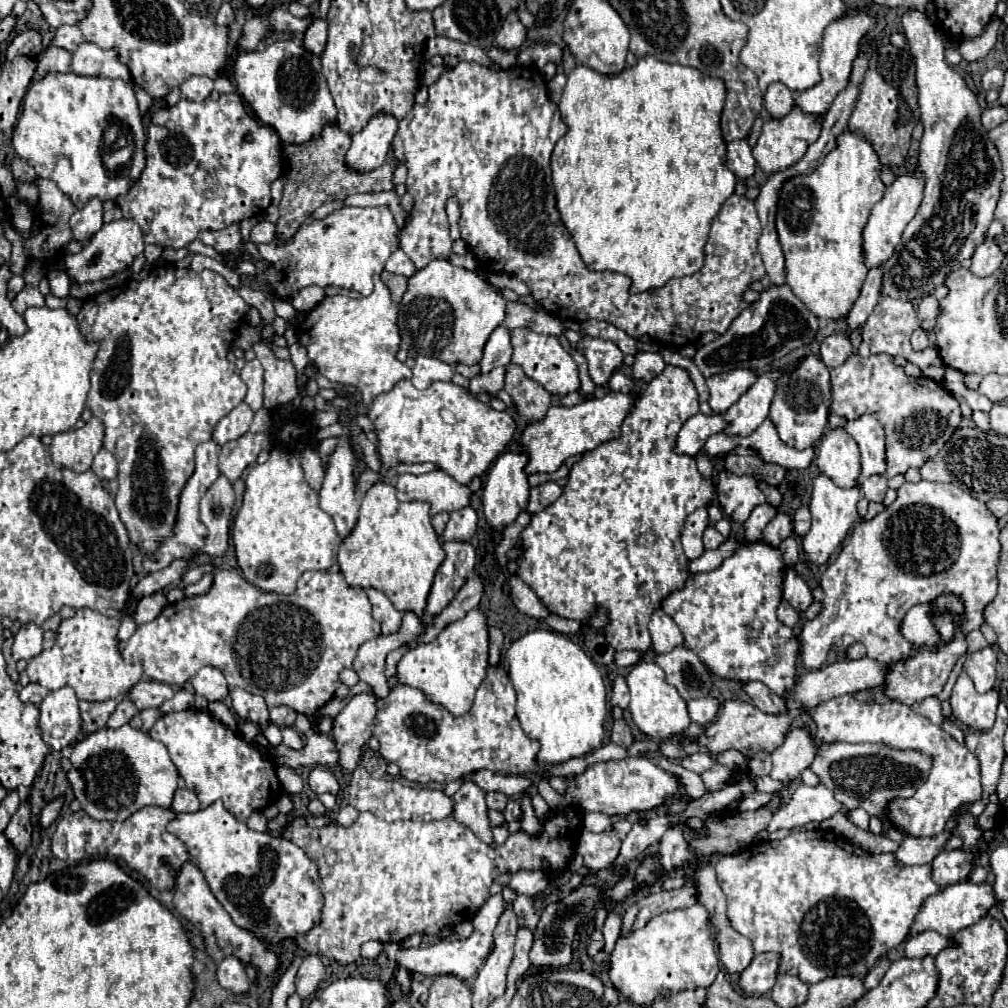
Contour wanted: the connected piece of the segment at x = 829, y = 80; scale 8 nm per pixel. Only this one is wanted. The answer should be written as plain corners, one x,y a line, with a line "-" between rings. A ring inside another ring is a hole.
850,11
848,17
842,17
842,19
830,23
826,27
824,41
822,41
822,51
820,51
820,75
822,75
822,81
818,85
798,93
798,97
796,97
796,105
804,113
812,113
822,121
822,117
830,109
834,97
846,87
846,81
850,77
850,69
852,69
852,61
860,51
860,41
864,39
864,35
872,27
874,27
874,17
870,13
854,13
854,11

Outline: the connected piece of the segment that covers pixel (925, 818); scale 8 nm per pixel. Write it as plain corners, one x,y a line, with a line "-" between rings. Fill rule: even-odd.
852,695
834,697
816,709
806,709
816,723
818,743
886,743
894,749
916,749
934,759
928,781
910,799
894,799
888,803
888,819
894,827
900,827
906,835
932,837
940,833
946,819
952,817
954,809
964,801
976,801
982,795
980,765
978,759
956,743
950,733
942,733
940,727
930,723
926,717
912,711
912,707
888,701
888,703
860,703

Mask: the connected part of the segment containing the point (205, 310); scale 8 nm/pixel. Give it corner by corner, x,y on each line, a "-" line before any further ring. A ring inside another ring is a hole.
156,267
148,273
146,279
140,279
140,281
132,279
128,283
128,289
108,289
104,293
90,297
88,301
84,301
80,313
76,315
82,337
84,335
100,335
100,337
96,337
100,349
98,349
98,355
96,355
96,361
94,361
94,369
90,373
92,387
90,387
86,405
92,411
92,415
98,417
104,423
106,433
118,433
116,449
114,449
114,457
118,461
118,483
120,483
120,489
116,493
116,507
120,511
120,519
122,519
124,527
128,529
130,541
136,543
144,553
154,553
154,549
158,549
158,541
170,537
170,533
172,533
176,507
178,507
178,493
182,491
182,485
188,481
190,473
194,473
194,449
202,441
208,441
212,437
214,425
226,413
230,413
230,409
234,409
234,405
238,405
246,395
246,385
240,379
240,371
236,369
234,363
230,363
226,359
226,355
228,355
228,349
230,349
228,343
232,343
232,339
236,335
238,321
242,321
248,311
250,311
250,305
244,303
244,299
228,285
228,281
220,273
214,273
214,271
208,271
208,269
204,269
202,273
196,273
192,269

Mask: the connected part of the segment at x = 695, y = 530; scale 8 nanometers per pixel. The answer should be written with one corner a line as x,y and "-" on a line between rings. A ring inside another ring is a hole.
704,507
696,509
688,519
686,519
686,527
682,533
682,545
684,545
684,553
688,559
696,559
704,553
702,547
702,533
708,525
708,513

